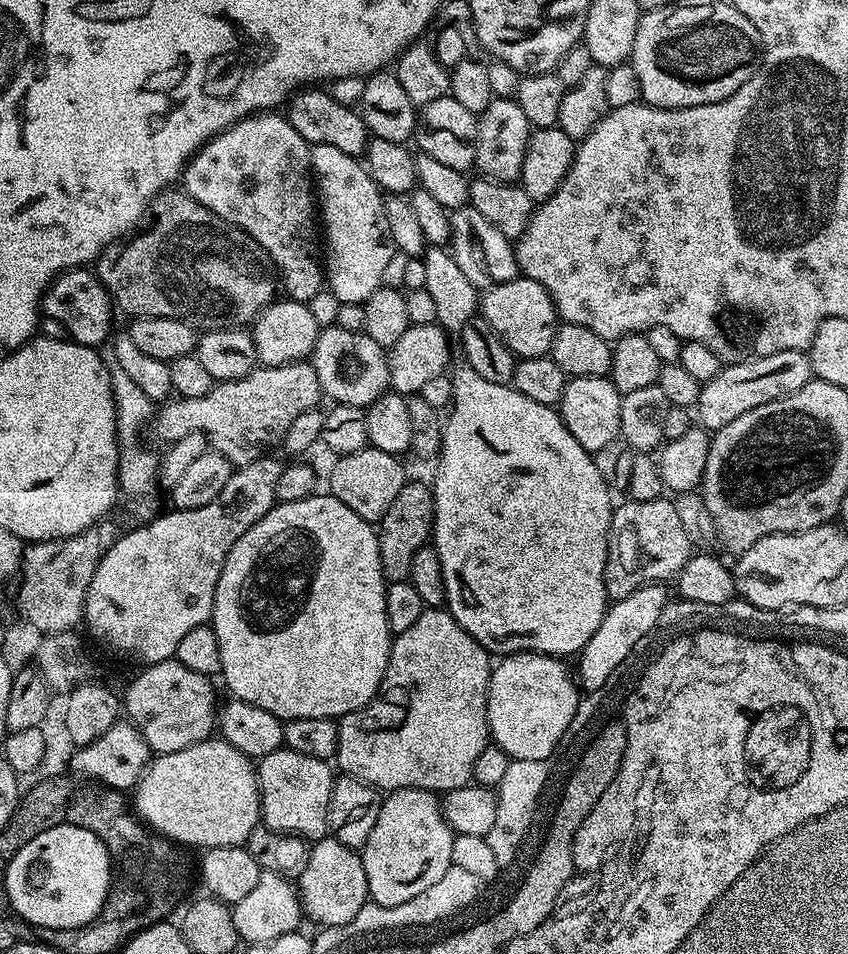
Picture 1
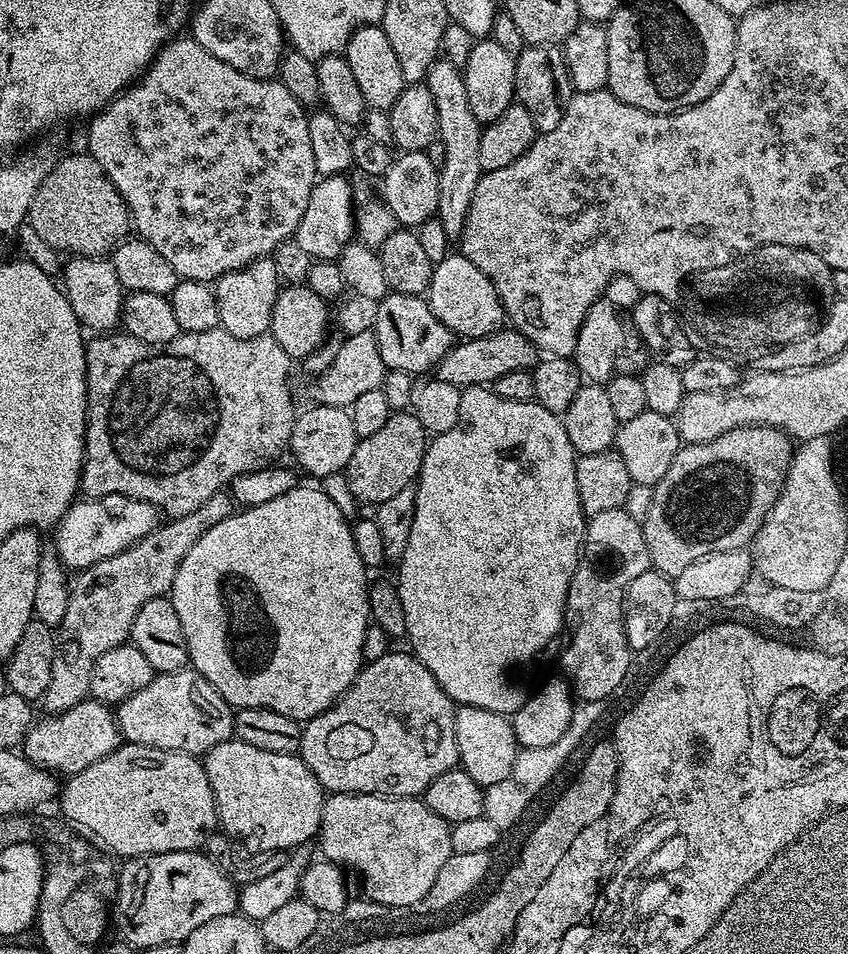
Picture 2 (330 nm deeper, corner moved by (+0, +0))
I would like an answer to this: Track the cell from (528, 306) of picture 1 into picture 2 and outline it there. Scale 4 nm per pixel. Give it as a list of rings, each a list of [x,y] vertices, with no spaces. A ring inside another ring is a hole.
[[[449,254],[432,269],[430,286],[426,293],[430,310],[434,310],[434,318],[445,324],[457,337],[473,340],[489,336],[505,327],[504,307],[498,298],[498,290],[494,290],[494,282],[470,262],[470,258],[459,254]]]

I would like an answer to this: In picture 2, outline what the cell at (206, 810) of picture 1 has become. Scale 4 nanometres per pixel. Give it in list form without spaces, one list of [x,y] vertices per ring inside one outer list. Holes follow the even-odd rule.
[[[127,742],[121,743],[112,753],[96,761],[92,766],[87,766],[81,773],[74,773],[67,777],[68,785],[63,785],[62,791],[58,796],[60,804],[59,815],[63,817],[69,825],[77,824],[80,828],[85,828],[88,832],[93,832],[106,847],[112,852],[117,852],[123,858],[138,856],[150,856],[155,852],[191,852],[199,849],[207,841],[213,832],[217,831],[218,821],[216,819],[216,803],[214,794],[210,790],[210,782],[206,778],[206,770],[203,763],[197,757],[188,756],[185,752],[171,752],[170,750],[158,750],[150,746],[138,746]]]

